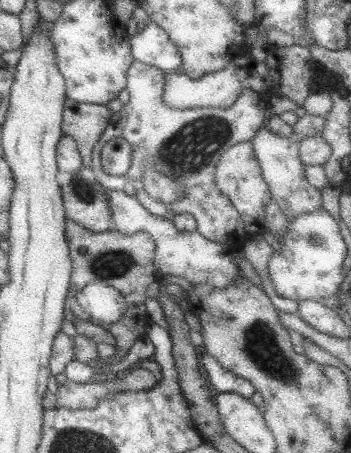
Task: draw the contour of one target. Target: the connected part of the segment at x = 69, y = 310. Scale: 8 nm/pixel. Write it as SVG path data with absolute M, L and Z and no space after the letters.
M66 220L65 240L69 246L69 257L71 258L70 289L65 297L64 319L70 321L85 320L84 311L75 299L75 293L81 291L87 283L93 280L100 280L105 284L120 291L126 305L125 314L116 322L107 326L116 342L116 355L109 360L97 359L93 364L95 369L102 375L102 368L107 364L115 364L123 359L131 348L132 344L139 339L145 338L147 327L152 325L147 312L145 312L145 287L154 280L158 280L156 267L153 265L153 249L155 242L151 236L144 231L138 231L129 235L118 231L107 230L104 232L92 232L81 227L73 220Z

